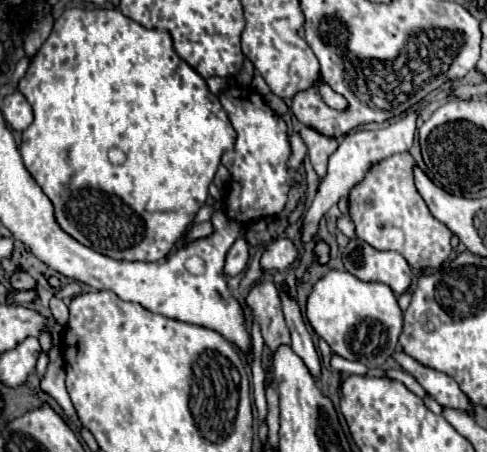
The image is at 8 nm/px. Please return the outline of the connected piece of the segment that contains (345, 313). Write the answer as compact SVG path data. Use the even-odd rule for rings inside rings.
M330 270L322 276L306 300L306 316L314 334L326 340L334 354L358 360L368 368L382 366L398 346L402 310L394 292L386 284L362 282L350 272Z

